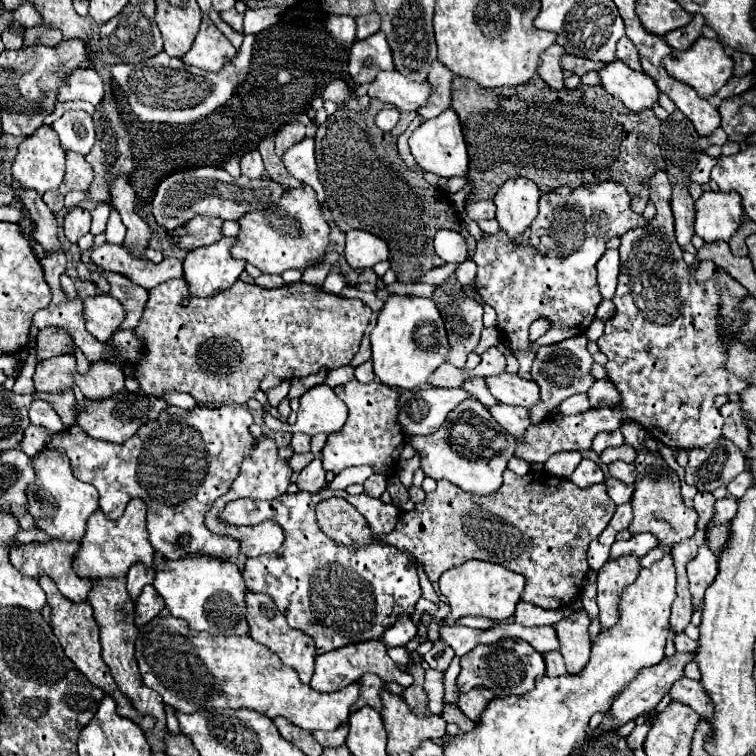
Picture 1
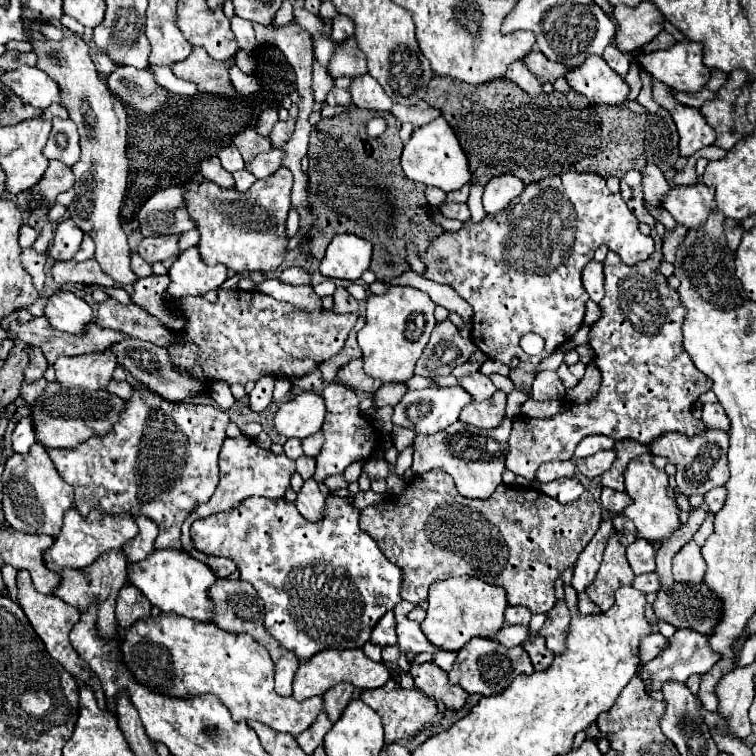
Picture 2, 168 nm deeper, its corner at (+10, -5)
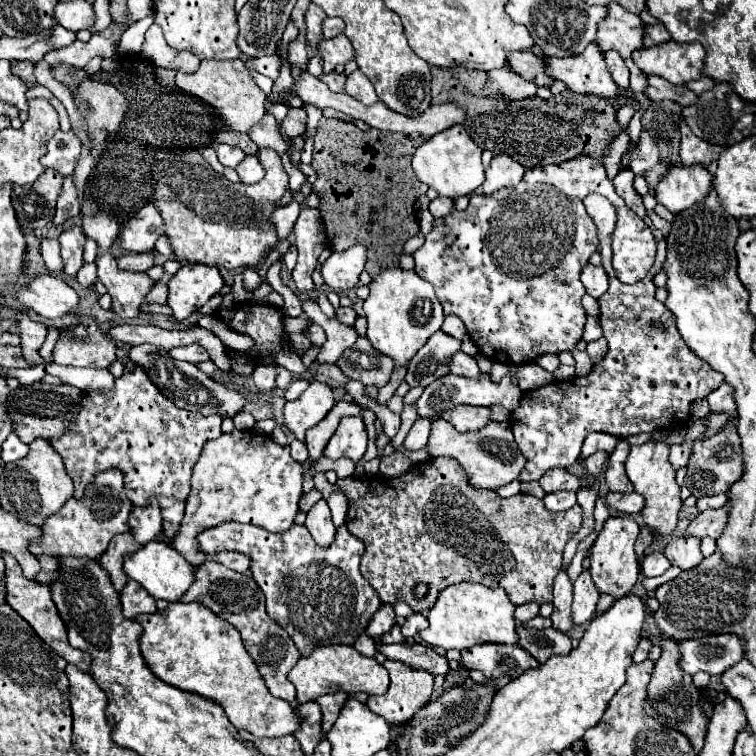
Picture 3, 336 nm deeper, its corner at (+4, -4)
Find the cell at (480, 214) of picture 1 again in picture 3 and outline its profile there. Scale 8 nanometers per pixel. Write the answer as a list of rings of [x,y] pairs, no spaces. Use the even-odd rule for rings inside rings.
[[[436,197],[434,201],[430,201],[428,211],[430,211],[434,217],[446,217],[448,213],[454,211],[452,199],[448,199],[448,197]]]

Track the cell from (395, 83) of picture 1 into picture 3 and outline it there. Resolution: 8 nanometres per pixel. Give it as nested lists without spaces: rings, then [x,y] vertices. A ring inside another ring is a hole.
[[[358,69],[350,75],[346,75],[346,85],[344,85],[344,91],[348,95],[352,95],[354,99],[362,101],[364,105],[374,105],[378,101],[378,95],[372,87],[372,83],[364,77],[364,73],[360,73]]]

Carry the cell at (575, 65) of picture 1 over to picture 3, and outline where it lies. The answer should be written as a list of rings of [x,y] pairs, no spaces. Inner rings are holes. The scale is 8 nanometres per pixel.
[[[516,51],[508,55],[508,69],[520,73],[520,77],[534,81],[538,87],[550,87],[552,77],[544,73],[544,61],[532,51]]]

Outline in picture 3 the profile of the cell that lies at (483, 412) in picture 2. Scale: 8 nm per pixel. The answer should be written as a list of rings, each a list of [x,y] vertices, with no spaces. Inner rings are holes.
[[[460,405],[456,409],[444,411],[440,419],[454,425],[458,431],[474,431],[482,429],[490,421],[490,409],[488,407],[472,407],[472,405]]]

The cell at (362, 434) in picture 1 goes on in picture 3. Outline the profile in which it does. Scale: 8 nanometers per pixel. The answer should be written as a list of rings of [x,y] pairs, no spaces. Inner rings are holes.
[[[344,417],[338,423],[336,433],[328,441],[324,455],[330,459],[348,457],[352,461],[360,461],[366,451],[366,443],[368,443],[368,435],[364,421],[360,417]]]

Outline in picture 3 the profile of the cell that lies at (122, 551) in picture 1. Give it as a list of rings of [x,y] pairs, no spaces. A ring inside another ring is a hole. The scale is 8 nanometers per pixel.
[[[108,469],[94,477],[94,483],[88,485],[88,489],[84,489],[84,497],[80,501],[68,499],[68,503],[60,507],[58,513],[54,513],[52,517],[46,517],[42,525],[42,537],[32,541],[28,549],[32,549],[34,555],[52,555],[52,557],[76,555],[76,557],[98,559],[106,551],[114,535],[130,531],[128,527],[130,509],[132,509],[132,503],[124,493],[122,473],[118,469]]]

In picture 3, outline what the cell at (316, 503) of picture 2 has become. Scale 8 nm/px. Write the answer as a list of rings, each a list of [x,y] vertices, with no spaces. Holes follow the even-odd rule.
[[[318,501],[310,511],[308,511],[308,517],[306,517],[306,529],[310,531],[312,539],[316,541],[316,545],[320,547],[328,547],[332,545],[334,541],[334,535],[336,535],[336,527],[332,525],[332,517],[330,517],[330,509],[326,505],[326,501]]]

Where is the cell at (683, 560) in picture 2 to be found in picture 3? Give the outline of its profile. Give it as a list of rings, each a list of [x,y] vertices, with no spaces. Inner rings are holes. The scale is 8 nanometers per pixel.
[[[676,537],[676,539],[670,539],[666,543],[666,549],[664,549],[664,555],[668,557],[668,561],[680,569],[692,569],[696,567],[704,557],[700,553],[700,539],[698,537]]]

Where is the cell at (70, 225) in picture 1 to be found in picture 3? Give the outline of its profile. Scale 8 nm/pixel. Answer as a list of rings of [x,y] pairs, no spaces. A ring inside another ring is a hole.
[[[72,227],[60,235],[60,255],[64,261],[64,273],[68,277],[76,277],[80,267],[84,265],[84,233],[80,227]]]

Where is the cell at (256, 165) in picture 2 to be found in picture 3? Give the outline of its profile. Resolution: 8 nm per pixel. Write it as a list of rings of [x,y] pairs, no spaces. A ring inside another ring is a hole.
[[[246,155],[244,161],[236,167],[238,171],[238,177],[240,177],[240,183],[258,183],[260,177],[264,177],[264,167],[260,165],[260,161],[252,155]]]

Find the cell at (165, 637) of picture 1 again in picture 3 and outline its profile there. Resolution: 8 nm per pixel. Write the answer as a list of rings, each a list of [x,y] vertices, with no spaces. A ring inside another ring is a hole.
[[[170,603],[164,611],[140,615],[136,621],[142,621],[144,629],[140,639],[142,657],[164,683],[216,701],[236,729],[244,729],[256,737],[284,737],[300,727],[294,705],[272,697],[264,687],[240,633],[204,605]]]

